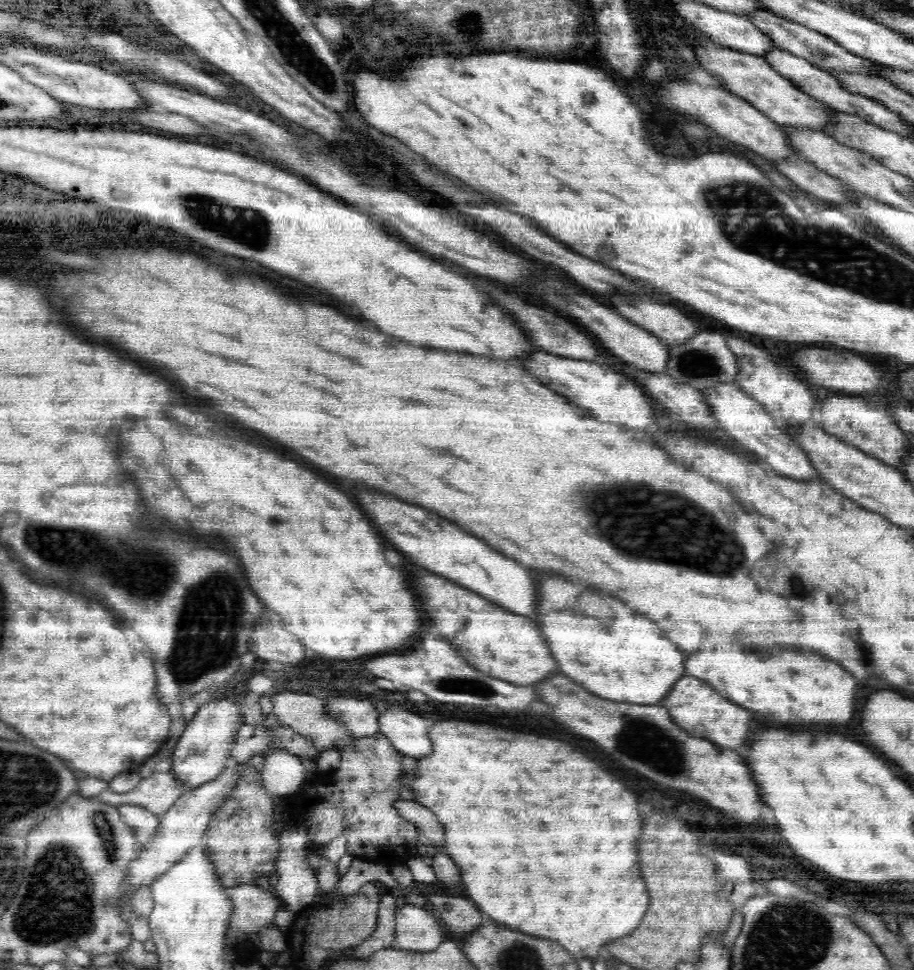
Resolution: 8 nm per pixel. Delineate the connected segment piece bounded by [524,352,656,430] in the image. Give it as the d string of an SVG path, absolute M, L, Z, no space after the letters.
M546 352L532 354L530 358L526 358L524 368L542 384L560 392L564 398L572 400L576 406L588 408L590 414L594 414L600 422L620 424L620 426L638 428L638 430L656 428L656 418L650 406L650 396L644 393L644 388L636 386L632 380L620 376L622 370L612 368L604 370L598 362L562 358L549 352L548 354Z

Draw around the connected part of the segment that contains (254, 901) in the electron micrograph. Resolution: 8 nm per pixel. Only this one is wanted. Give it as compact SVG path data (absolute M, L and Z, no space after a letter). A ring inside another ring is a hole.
M242 884L241 886L225 888L228 899L232 901L232 916L230 916L231 927L240 932L256 932L264 926L271 926L274 923L276 912L285 907L270 890L263 890L258 885Z

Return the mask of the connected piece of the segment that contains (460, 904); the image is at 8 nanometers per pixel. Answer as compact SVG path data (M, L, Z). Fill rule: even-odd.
M432 893L428 895L432 912L442 918L452 932L471 932L482 924L482 912L468 898Z

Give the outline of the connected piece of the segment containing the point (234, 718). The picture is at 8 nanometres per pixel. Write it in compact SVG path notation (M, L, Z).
M234 696L222 698L212 702L203 701L199 704L199 709L193 719L187 723L181 737L174 743L174 750L170 760L172 760L171 768L174 769L174 775L178 777L178 781L184 785L184 792L195 789L197 786L208 782L210 779L216 778L226 760L232 756L234 736L240 730L240 714L242 713L241 701L236 701Z

